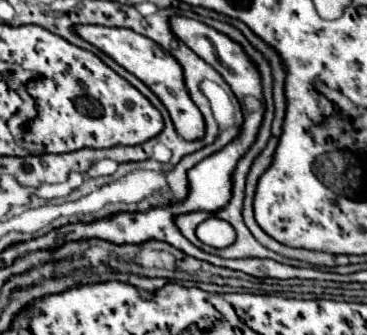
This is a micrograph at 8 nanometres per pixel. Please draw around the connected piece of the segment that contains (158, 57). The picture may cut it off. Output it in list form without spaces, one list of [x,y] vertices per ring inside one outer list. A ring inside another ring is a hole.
[[[77,26],[77,34],[87,40],[89,44],[97,46],[101,52],[111,56],[119,66],[123,66],[127,72],[135,74],[139,80],[143,80],[165,104],[165,108],[171,114],[171,120],[175,124],[175,130],[185,140],[201,140],[205,136],[205,120],[195,102],[189,96],[189,90],[185,86],[183,68],[177,62],[173,54],[163,50],[157,42],[129,30],[129,28],[107,28],[107,26]]]

